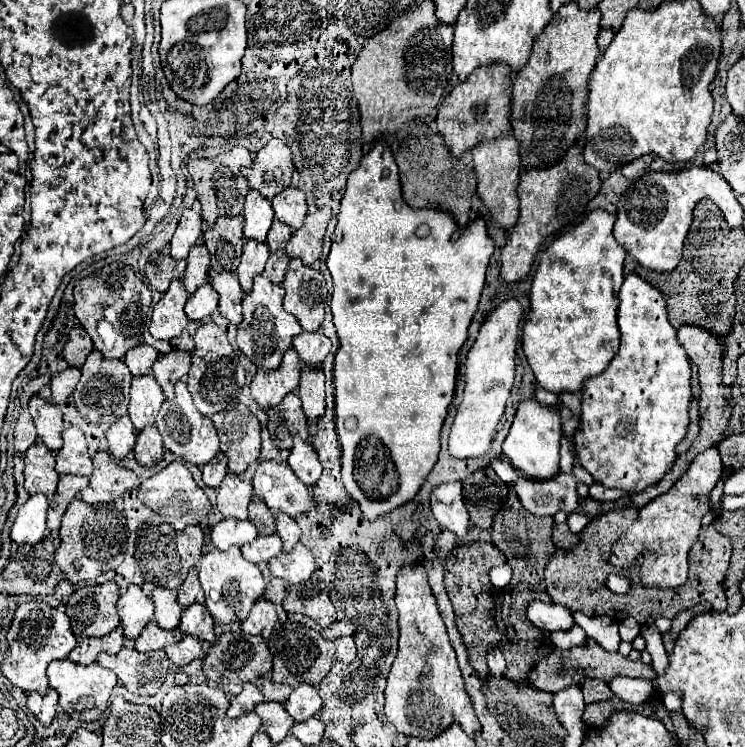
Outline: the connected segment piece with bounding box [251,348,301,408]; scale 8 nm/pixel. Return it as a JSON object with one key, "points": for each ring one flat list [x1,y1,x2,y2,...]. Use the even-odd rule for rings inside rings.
{"points":[[291,348,285,352,283,362,277,370,259,370,251,380,251,394,259,408,277,406,285,394,299,386,301,360]]}

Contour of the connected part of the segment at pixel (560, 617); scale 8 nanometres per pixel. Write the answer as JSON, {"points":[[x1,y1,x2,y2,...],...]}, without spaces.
{"points":[[533,600,529,602,529,608,525,612,527,620,539,628,539,630,569,630,573,626,573,618,571,612,565,606,557,606,557,604,547,604,543,600]]}

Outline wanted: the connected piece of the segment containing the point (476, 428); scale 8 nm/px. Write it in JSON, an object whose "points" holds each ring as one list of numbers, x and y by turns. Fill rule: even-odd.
{"points":[[517,300,501,302,479,328,477,340,471,346,465,362,465,390,463,402,457,408,451,432,449,454,455,458,479,458,491,448,493,432,503,416,505,402,514,384,517,342,520,340,523,308]]}

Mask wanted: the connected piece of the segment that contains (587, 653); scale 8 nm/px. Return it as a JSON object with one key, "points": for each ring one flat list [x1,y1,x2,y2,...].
{"points":[[587,638,585,644,569,648,569,650,553,650,549,656,545,656,543,660,539,660,527,674,527,680,533,688,537,690,545,690,545,692,559,692,563,688,569,686,581,686,583,680,587,678,599,678,603,682,611,682,613,676,629,676,629,678,647,678,653,680,657,674,653,670,653,666,645,664,645,662,633,662,625,656,621,656,619,652,607,652,603,650,593,638]]}

